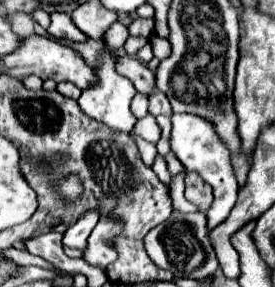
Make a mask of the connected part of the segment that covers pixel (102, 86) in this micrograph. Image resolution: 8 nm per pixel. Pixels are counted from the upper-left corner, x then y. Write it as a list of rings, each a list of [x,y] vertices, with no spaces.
[[[118,21],[104,33],[104,37],[102,37],[104,49],[102,49],[102,53],[98,57],[98,65],[94,67],[96,83],[92,87],[84,89],[82,95],[80,95],[80,99],[78,99],[78,105],[82,107],[82,111],[86,115],[90,115],[96,121],[106,123],[108,127],[112,127],[116,131],[132,131],[132,127],[136,123],[136,117],[130,111],[130,101],[136,95],[136,89],[130,83],[130,79],[126,79],[124,75],[120,75],[116,71],[116,63],[118,63],[116,51],[126,43],[126,39],[128,39],[128,29],[122,23],[118,23]]]

